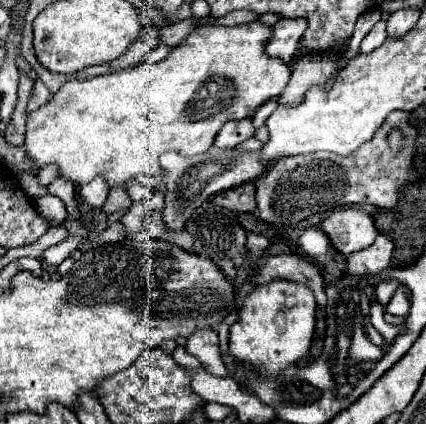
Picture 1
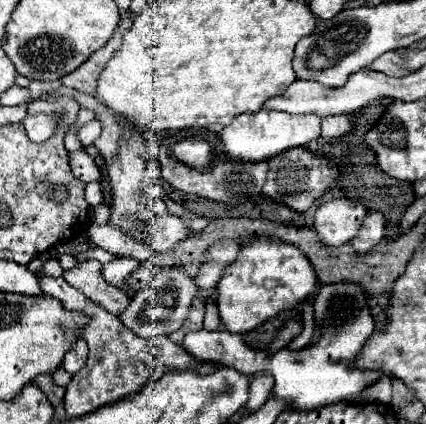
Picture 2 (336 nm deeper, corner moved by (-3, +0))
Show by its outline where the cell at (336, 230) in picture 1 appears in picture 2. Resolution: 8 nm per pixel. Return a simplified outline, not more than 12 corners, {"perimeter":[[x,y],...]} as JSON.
{"perimeter":[[349,198],[323,202],[315,230],[323,244],[347,244],[367,210]]}

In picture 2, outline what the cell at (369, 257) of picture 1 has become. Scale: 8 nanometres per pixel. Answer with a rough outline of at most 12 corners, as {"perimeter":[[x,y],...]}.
{"perimeter":[[367,212],[351,246],[359,252],[381,242],[383,214]]}

